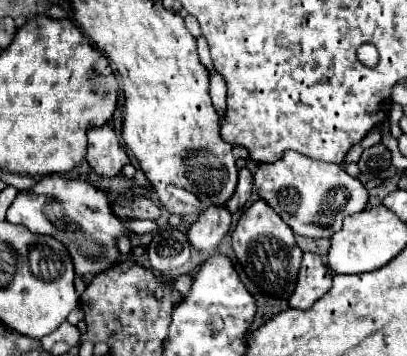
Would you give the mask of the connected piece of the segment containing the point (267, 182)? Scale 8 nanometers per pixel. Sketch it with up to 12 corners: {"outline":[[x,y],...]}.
{"outline":[[296,151],[258,165],[258,195],[302,237],[364,211],[342,165]]}

